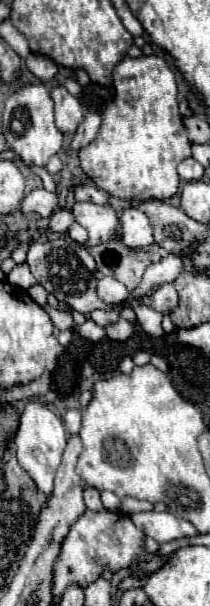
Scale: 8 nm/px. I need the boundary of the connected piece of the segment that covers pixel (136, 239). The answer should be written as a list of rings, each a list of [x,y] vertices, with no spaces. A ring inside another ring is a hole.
[[[130,207],[120,215],[120,225],[122,225],[122,243],[128,247],[146,247],[154,243],[152,237],[152,223],[150,217],[146,217],[144,211]]]

